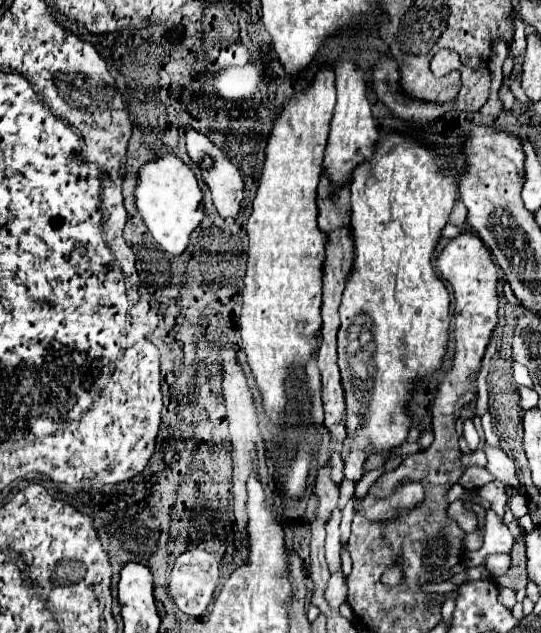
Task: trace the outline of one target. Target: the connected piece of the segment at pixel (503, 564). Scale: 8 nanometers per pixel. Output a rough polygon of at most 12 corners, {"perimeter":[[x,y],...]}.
{"perimeter":[[488,555],[484,567],[490,577],[506,575],[510,555]]}

